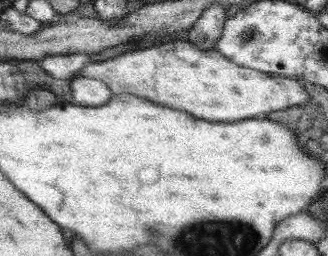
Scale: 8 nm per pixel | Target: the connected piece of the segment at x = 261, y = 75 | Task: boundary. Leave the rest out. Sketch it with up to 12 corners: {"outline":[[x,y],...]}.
{"outline":[[182,36],[85,65],[209,122],[308,99],[299,80],[240,67]]}

